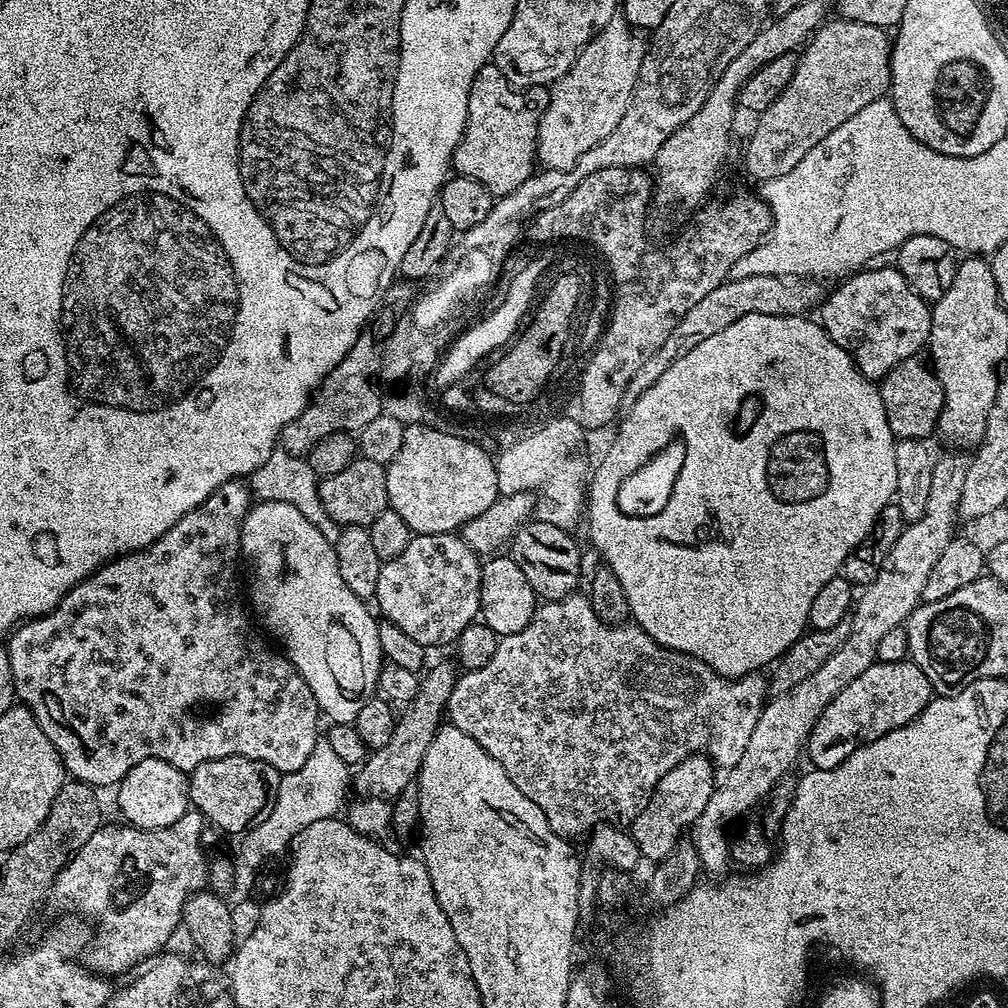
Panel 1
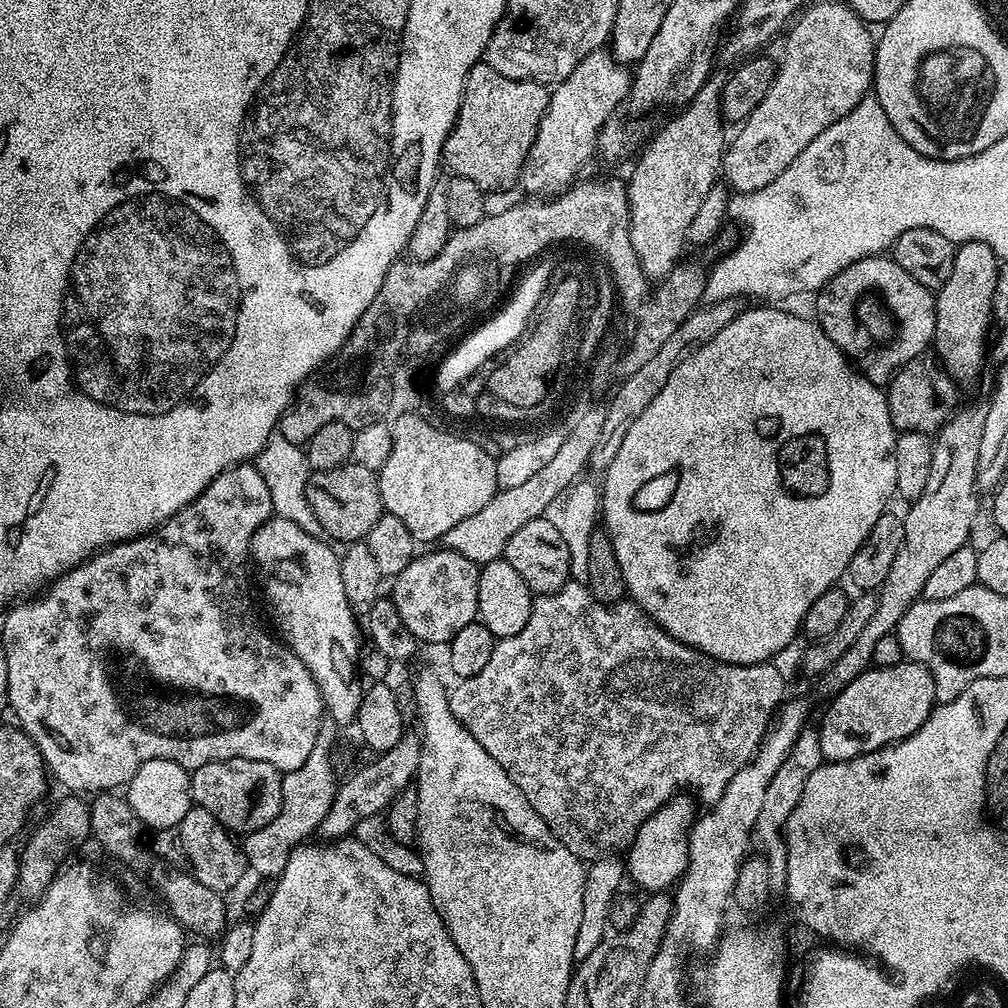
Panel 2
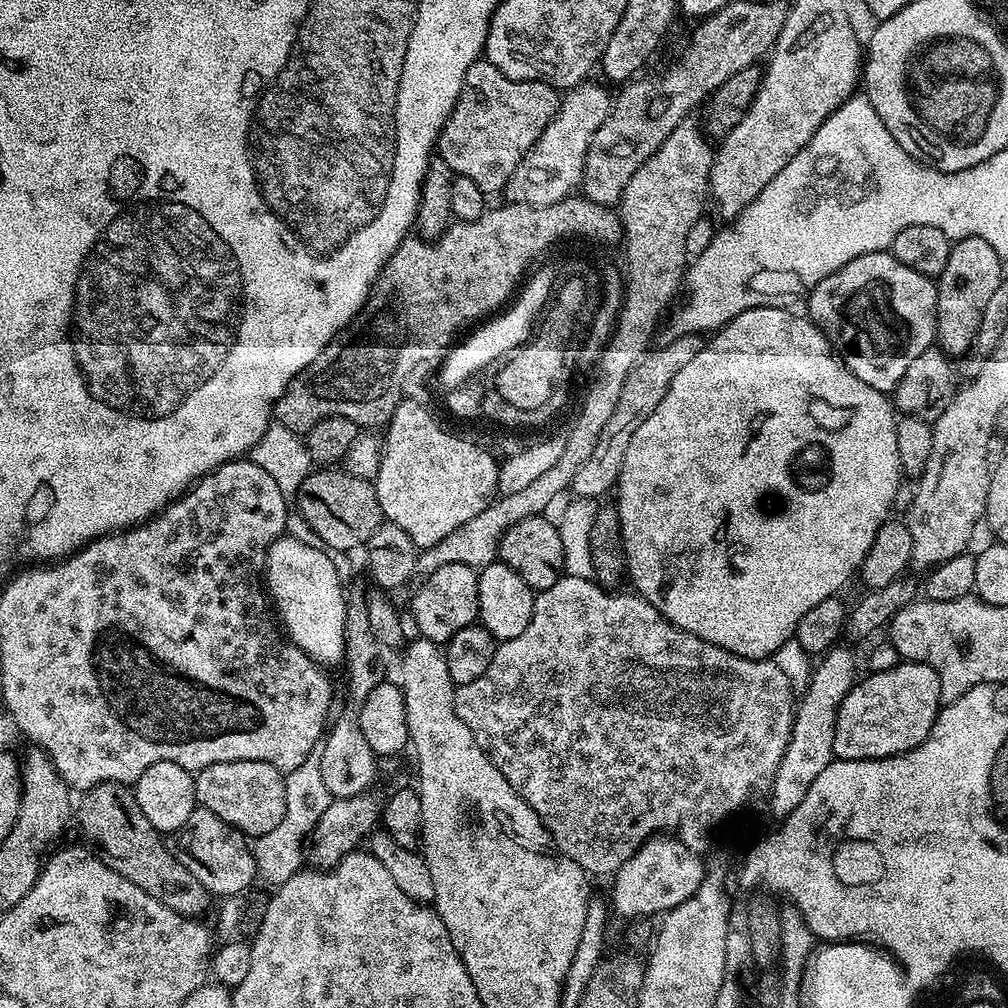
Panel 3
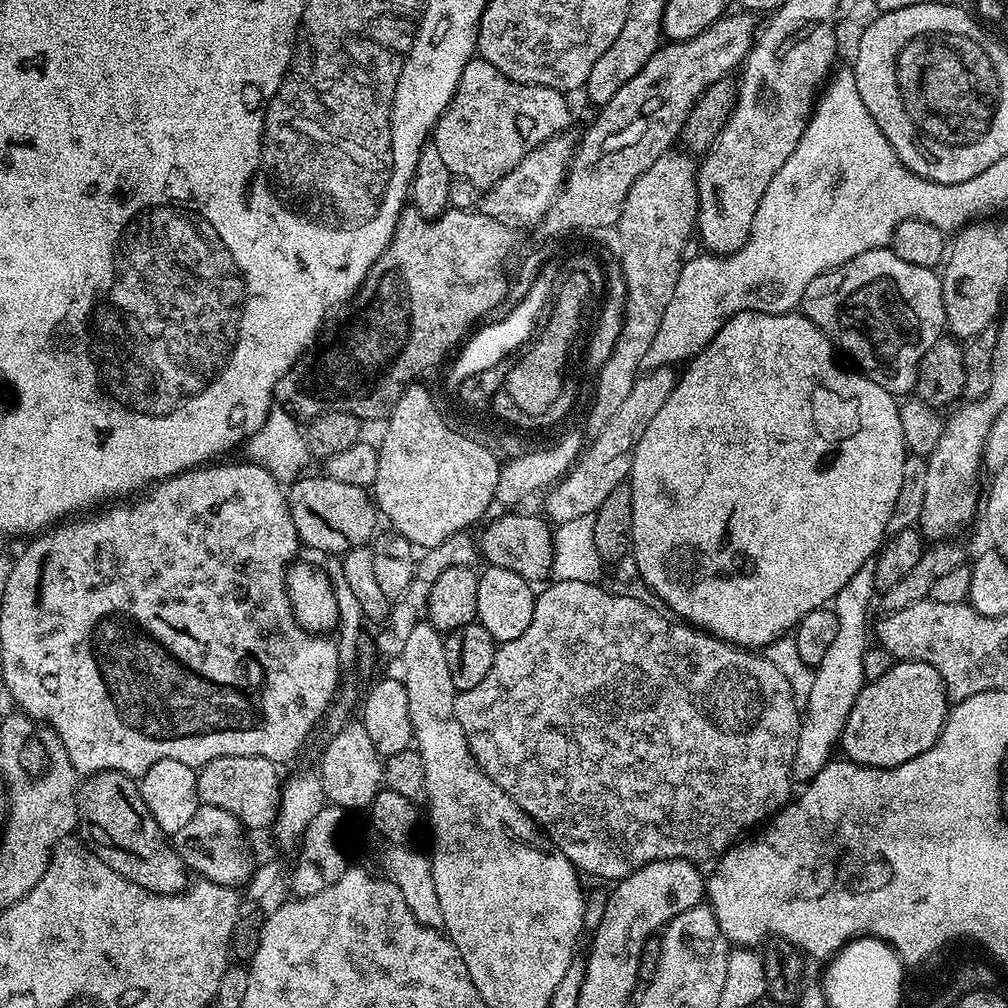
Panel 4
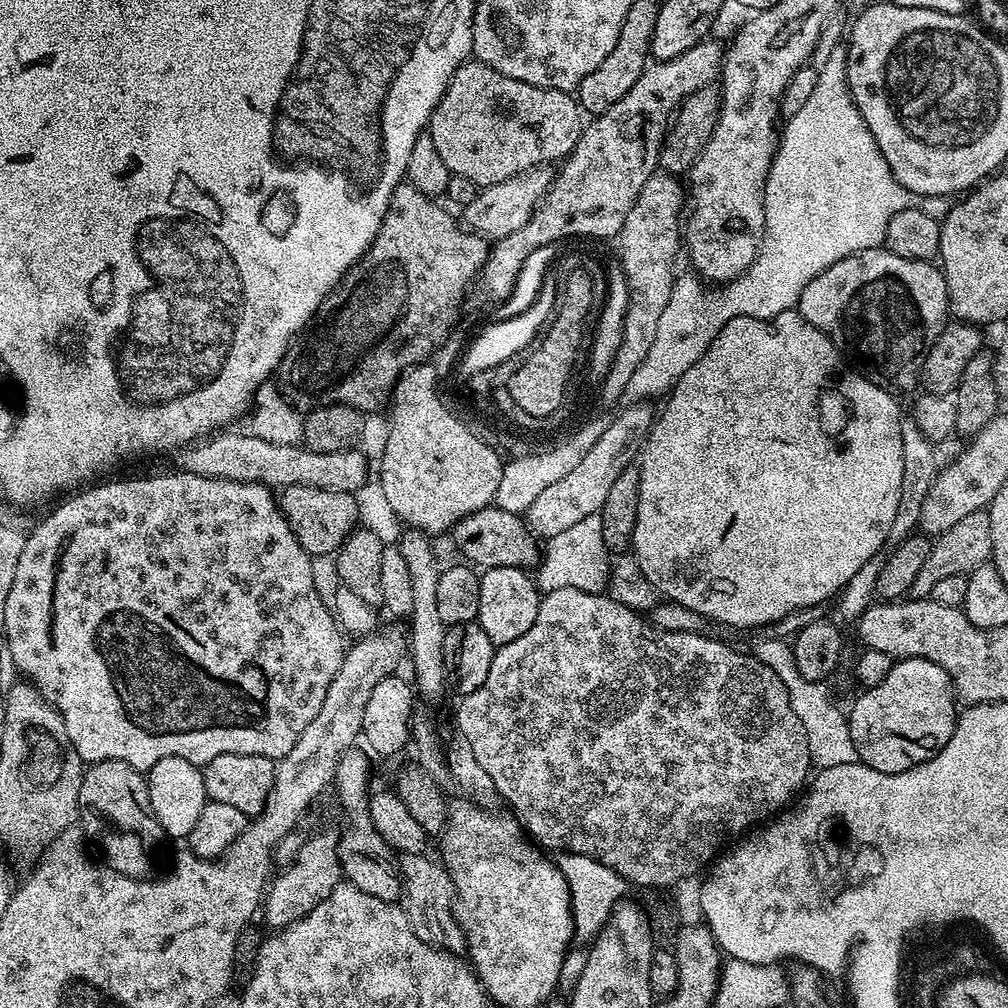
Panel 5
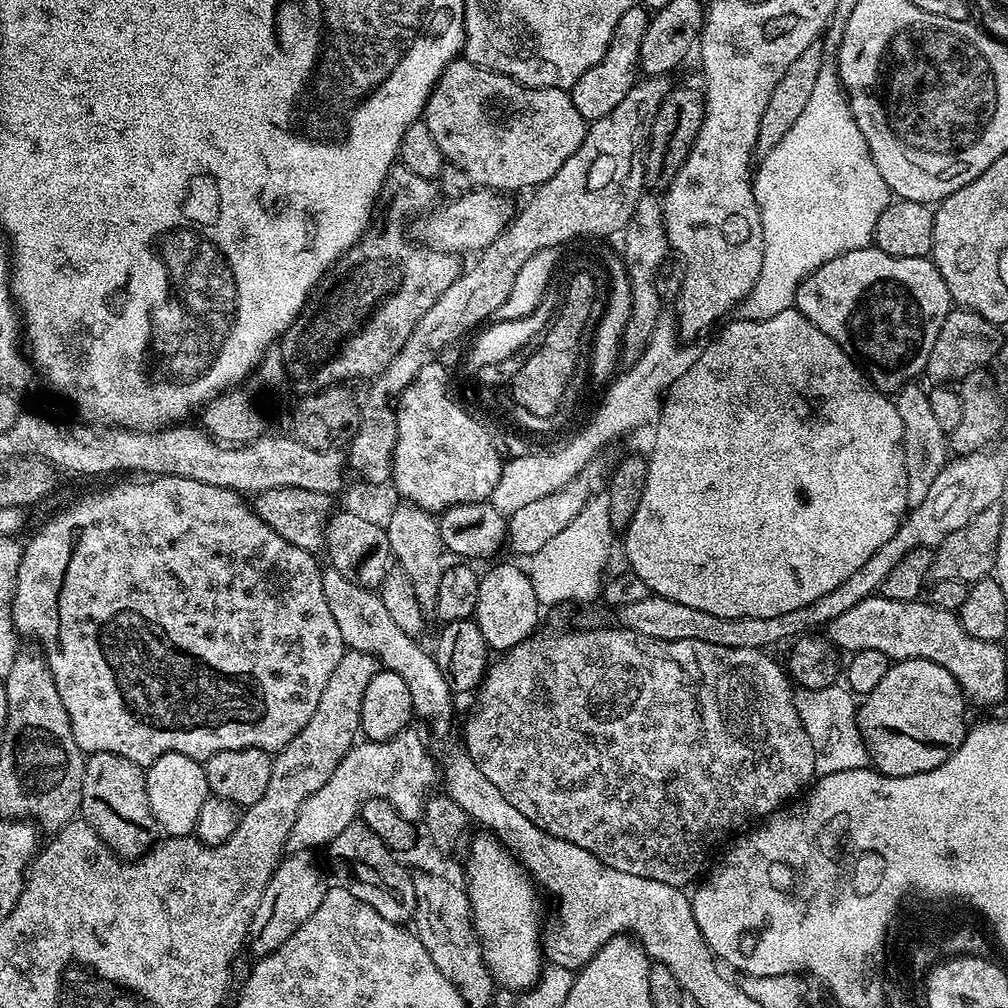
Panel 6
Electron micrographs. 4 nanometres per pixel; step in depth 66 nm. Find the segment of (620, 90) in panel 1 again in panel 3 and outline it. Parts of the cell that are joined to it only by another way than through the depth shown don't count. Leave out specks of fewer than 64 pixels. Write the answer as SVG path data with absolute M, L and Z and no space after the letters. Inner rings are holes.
M592 83L578 84L575 88L567 89L560 96L560 104L556 107L554 118L546 126L546 130L542 130L538 142L534 142L534 146L530 146L530 150L522 158L522 162L518 162L514 174L510 174L508 185L502 190L503 199L507 203L525 204L535 208L550 206L554 202L573 195L581 187L584 178L584 163L586 162L586 154L590 150L590 142L594 138L598 126L602 126L602 122L606 122L614 103L613 97L611 95L608 97L607 90L603 88L603 86L605 87L603 83L600 83L601 85Z

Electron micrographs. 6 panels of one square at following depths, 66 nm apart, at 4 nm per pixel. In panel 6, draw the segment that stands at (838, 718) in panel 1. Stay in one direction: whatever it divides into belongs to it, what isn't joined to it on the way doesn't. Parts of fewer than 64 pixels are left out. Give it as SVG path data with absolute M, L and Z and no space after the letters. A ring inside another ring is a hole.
M898 660L889 663L886 675L868 696L859 701L856 721L862 742L868 751L871 767L883 776L913 776L934 770L958 750L964 740L964 692L950 670L942 670L938 662L925 660Z

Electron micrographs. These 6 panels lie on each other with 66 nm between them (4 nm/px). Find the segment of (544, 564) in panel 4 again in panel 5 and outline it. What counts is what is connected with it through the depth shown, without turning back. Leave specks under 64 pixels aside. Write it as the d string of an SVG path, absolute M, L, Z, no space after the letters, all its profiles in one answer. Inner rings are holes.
M495 506L478 510L474 514L466 514L450 529L452 544L461 552L463 559L477 569L510 566L532 570L542 559L542 548L537 537L528 530L528 525L517 513L507 512Z

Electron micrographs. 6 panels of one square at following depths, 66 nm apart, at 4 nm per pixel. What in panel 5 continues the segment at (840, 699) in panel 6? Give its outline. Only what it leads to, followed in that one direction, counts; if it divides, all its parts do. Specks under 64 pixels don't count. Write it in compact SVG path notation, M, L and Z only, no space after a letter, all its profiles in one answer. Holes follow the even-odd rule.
M765 640L754 641L752 648L750 647L750 654L758 662L770 666L770 670L774 670L778 678L782 678L782 686L786 686L786 694L790 694L790 706L794 706L794 714L798 714L802 721L802 730L806 730L813 765L821 769L857 763L854 738L850 738L850 726L845 709L843 707L840 709L836 705L835 698L827 688L829 685L802 678L802 673L794 663L791 643Z

